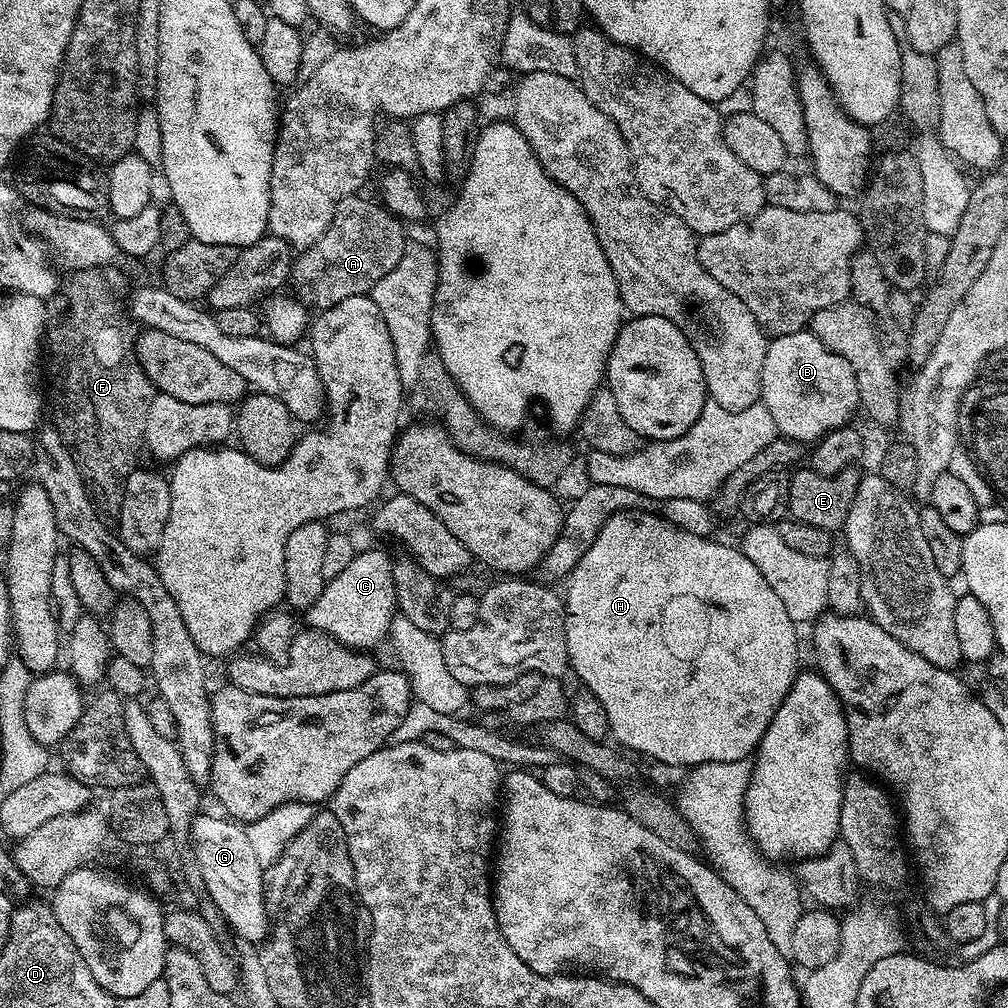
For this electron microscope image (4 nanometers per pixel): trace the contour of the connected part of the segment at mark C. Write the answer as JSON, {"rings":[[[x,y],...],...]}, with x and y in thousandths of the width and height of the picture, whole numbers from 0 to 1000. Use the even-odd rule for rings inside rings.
{"rings":[[[379,546],[356,547],[352,554],[348,556],[346,562],[335,569],[334,573],[324,576],[321,580],[319,589],[312,601],[305,604],[304,611],[313,626],[323,627],[331,632],[337,639],[345,643],[354,645],[369,645],[373,639],[381,637],[384,632],[386,621],[389,620],[389,614],[393,610],[395,603],[393,597],[393,582],[390,573],[391,558],[388,551],[385,552]]]}

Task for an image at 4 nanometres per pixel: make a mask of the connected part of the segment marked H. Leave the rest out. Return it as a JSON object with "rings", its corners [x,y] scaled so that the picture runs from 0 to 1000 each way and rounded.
{"rings":[[[628,506],[609,510],[597,522],[597,526],[593,526],[593,530],[586,540],[576,547],[573,555],[566,561],[566,563],[567,572],[563,575],[563,584],[559,584],[558,587],[558,594],[560,596],[560,624],[562,625],[562,641],[563,642],[565,663],[568,668],[571,666],[572,673],[579,678],[576,680],[582,686],[588,687],[593,692],[593,696],[597,696],[597,704],[601,704],[601,716],[603,717],[606,733],[616,743],[624,742],[627,746],[636,746],[637,749],[644,750],[645,753],[652,754],[655,758],[683,758],[682,760],[689,760],[691,758],[699,758],[700,756],[728,756],[729,754],[743,753],[754,738],[754,733],[760,728],[760,724],[764,720],[764,716],[768,712],[772,700],[776,700],[776,692],[780,692],[784,681],[789,677],[792,670],[792,662],[790,663],[791,620],[786,618],[784,609],[780,609],[780,604],[777,603],[772,589],[768,589],[768,585],[764,585],[764,577],[760,577],[760,573],[756,573],[756,565],[752,565],[752,562],[748,562],[748,558],[744,558],[744,554],[740,554],[740,550],[735,548],[733,543],[726,541],[725,544],[722,540],[713,540],[710,534],[685,530],[681,526],[669,523],[667,519],[659,515],[658,511],[651,509],[650,512],[647,506]]]}

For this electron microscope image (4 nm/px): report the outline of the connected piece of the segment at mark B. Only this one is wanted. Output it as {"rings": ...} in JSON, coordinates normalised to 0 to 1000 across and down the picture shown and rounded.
{"rings":[[[804,327],[763,336],[760,359],[756,359],[754,397],[764,407],[764,415],[768,415],[771,430],[791,438],[809,438],[820,429],[838,424],[844,418],[841,416],[853,405],[851,379],[847,375],[847,367],[843,367],[843,359],[822,347]]]}

